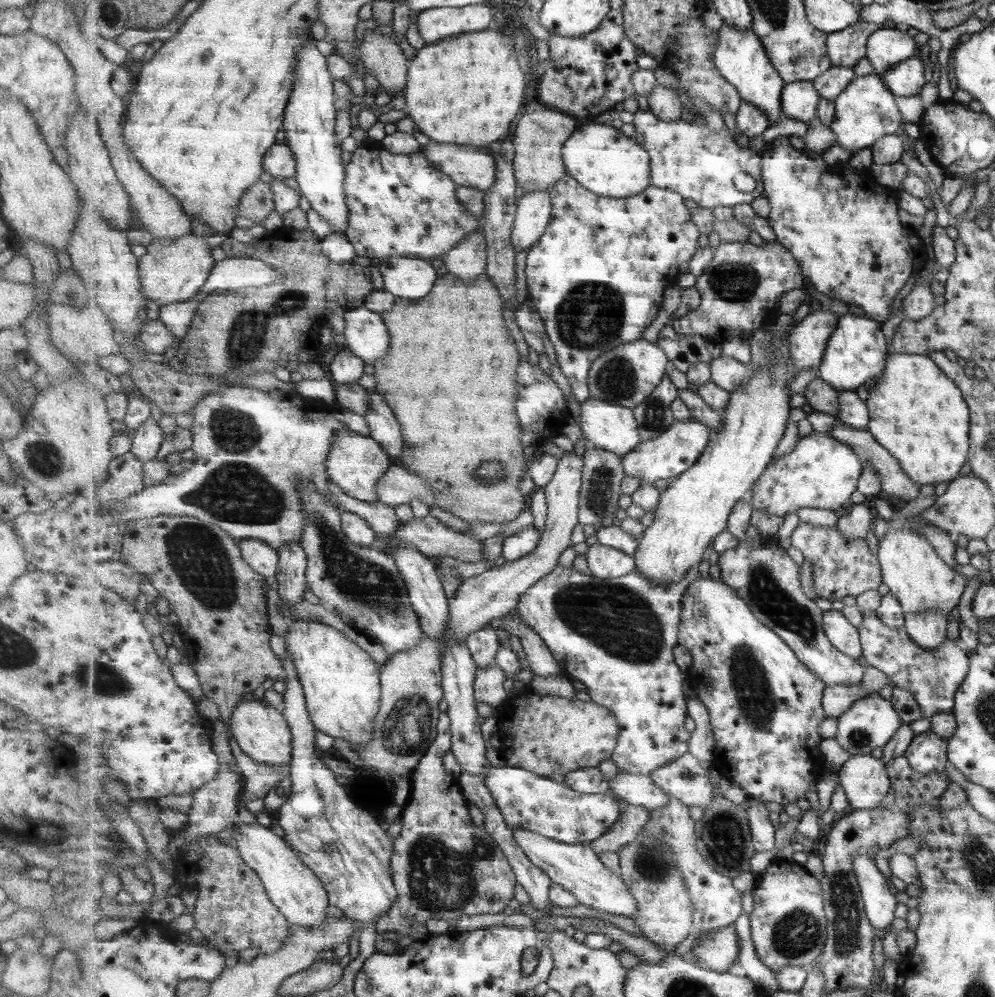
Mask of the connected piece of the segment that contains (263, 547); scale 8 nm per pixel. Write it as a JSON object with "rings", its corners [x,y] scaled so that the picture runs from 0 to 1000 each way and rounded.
{"rings":[[[258,541],[241,542],[239,547],[242,549],[244,560],[260,576],[266,580],[277,578],[280,572],[280,554],[274,552],[267,544]]]}

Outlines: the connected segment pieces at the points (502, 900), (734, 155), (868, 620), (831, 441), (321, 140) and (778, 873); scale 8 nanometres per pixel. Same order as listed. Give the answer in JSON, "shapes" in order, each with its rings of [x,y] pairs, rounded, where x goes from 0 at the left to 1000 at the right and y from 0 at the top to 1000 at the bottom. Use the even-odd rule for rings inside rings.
{"shapes":[[[[449,713],[443,715],[440,739],[414,775],[413,796],[404,816],[402,838],[396,843],[393,865],[396,875],[394,878],[400,890],[400,904],[389,918],[378,925],[381,938],[385,935],[409,938],[415,925],[427,928],[433,921],[451,924],[467,917],[479,919],[511,915],[514,903],[519,901],[521,881],[514,871],[514,864],[486,828],[475,826],[475,820],[471,816],[471,803],[465,796],[461,778],[454,778],[447,770],[447,757],[454,752],[453,730],[452,716]]],[[[641,110],[637,114],[636,124],[640,132],[639,142],[645,144],[653,155],[655,187],[682,193],[686,199],[714,210],[755,205],[759,199],[768,195],[766,156],[777,150],[777,144],[769,145],[768,150],[761,154],[752,146],[743,148],[732,129],[719,133],[709,119],[695,123],[688,120],[669,122],[653,110]],[[745,173],[755,176],[759,181],[760,189],[755,193],[746,193],[739,187],[739,179]]],[[[867,612],[867,628],[863,631],[867,658],[875,669],[885,672],[895,682],[897,690],[908,690],[917,696],[926,713],[926,720],[936,721],[943,715],[955,715],[959,695],[974,672],[974,658],[960,650],[954,641],[940,653],[928,653],[908,629],[895,631],[885,625],[881,612]]],[[[816,433],[804,439],[794,454],[773,466],[760,483],[753,499],[758,510],[785,518],[803,510],[826,510],[843,515],[854,507],[855,495],[862,491],[868,470],[865,458],[834,434]]],[[[313,34],[312,42],[302,50],[297,68],[295,91],[287,109],[285,122],[286,144],[296,152],[299,159],[297,183],[302,193],[339,235],[348,235],[352,222],[352,207],[349,205],[349,165],[345,162],[345,150],[339,140],[338,124],[342,104],[337,100],[337,77],[330,66],[330,57],[325,56]]],[[[782,863],[759,881],[758,912],[754,916],[756,942],[763,961],[775,972],[814,970],[828,956],[832,944],[830,901],[826,885],[807,868]]]]}

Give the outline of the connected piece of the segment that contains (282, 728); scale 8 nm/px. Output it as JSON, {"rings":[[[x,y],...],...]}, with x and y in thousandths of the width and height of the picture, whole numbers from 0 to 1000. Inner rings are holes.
{"rings":[[[265,701],[244,703],[236,711],[232,721],[232,732],[235,742],[242,752],[254,762],[267,766],[272,770],[283,770],[293,763],[294,735],[288,725],[287,717],[275,708],[271,708]]]}

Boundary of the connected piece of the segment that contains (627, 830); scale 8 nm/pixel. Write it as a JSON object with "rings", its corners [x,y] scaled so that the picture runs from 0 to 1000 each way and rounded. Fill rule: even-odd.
{"rings":[[[632,806],[621,823],[604,841],[597,843],[592,848],[596,849],[597,854],[602,857],[604,855],[622,857],[626,850],[635,846],[645,837],[653,818],[654,814],[647,808]]]}

